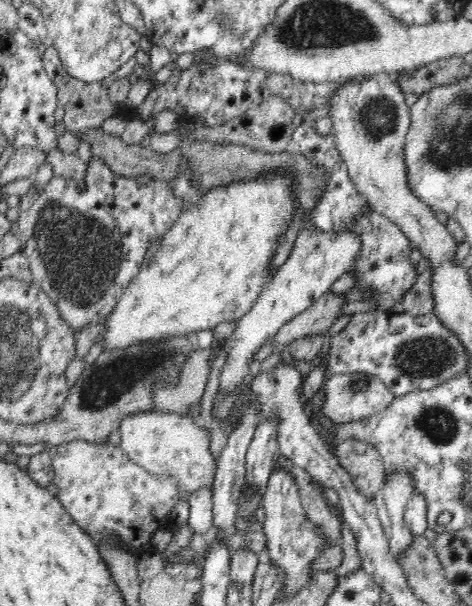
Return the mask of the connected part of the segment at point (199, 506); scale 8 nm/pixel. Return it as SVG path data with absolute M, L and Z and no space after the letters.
M204 486L192 492L188 499L189 518L187 523L193 534L204 534L213 526L212 491L212 486Z

